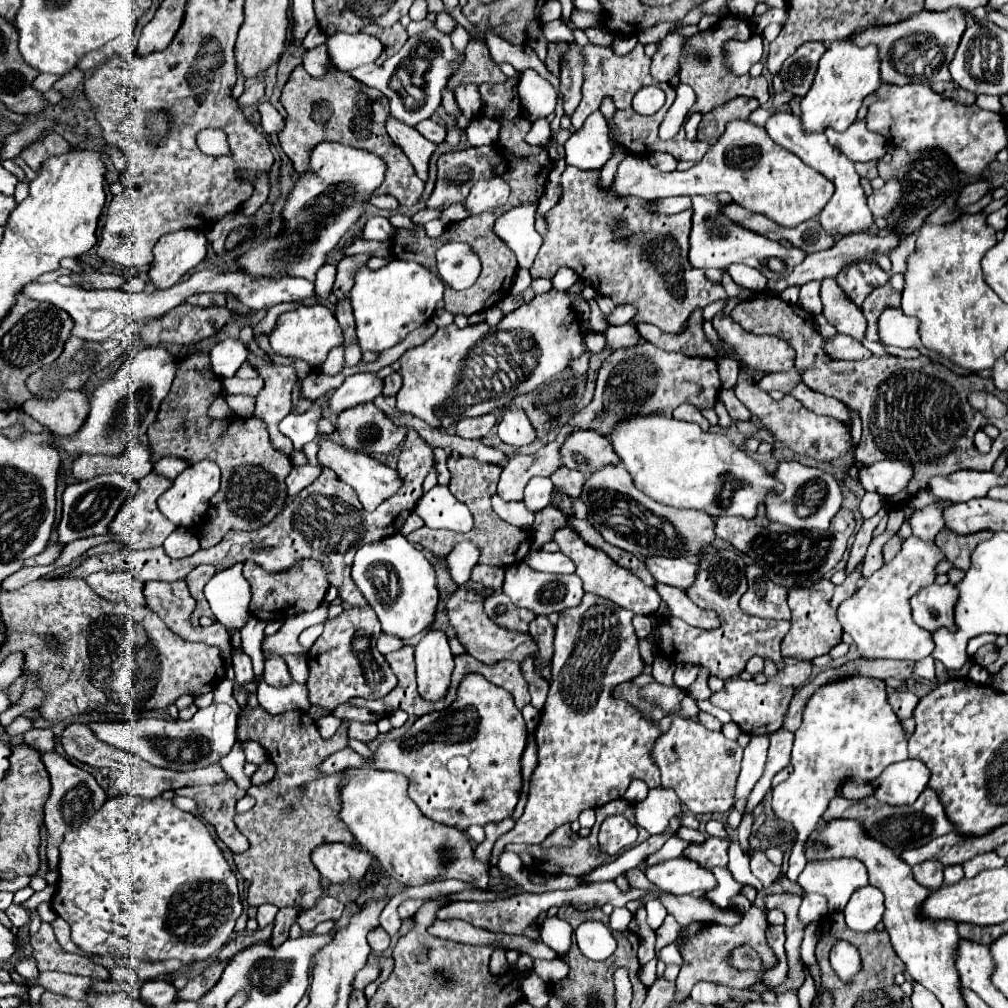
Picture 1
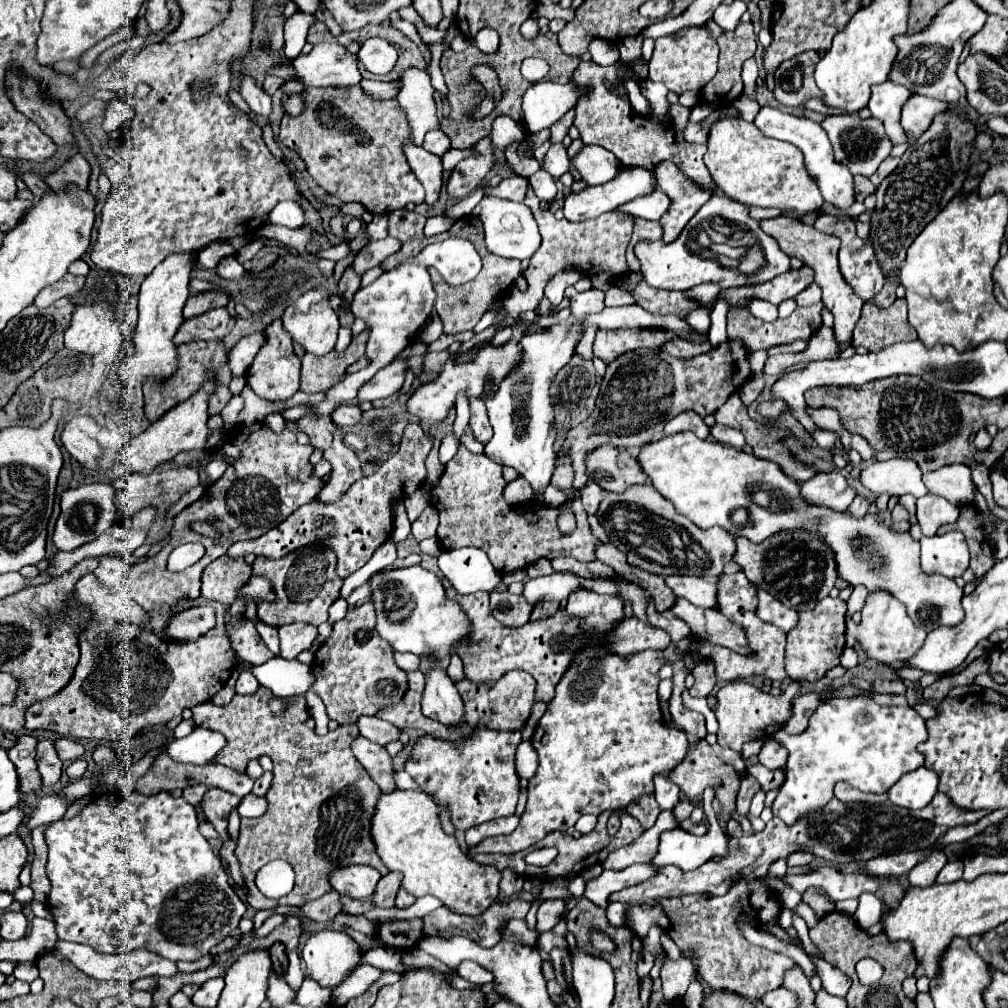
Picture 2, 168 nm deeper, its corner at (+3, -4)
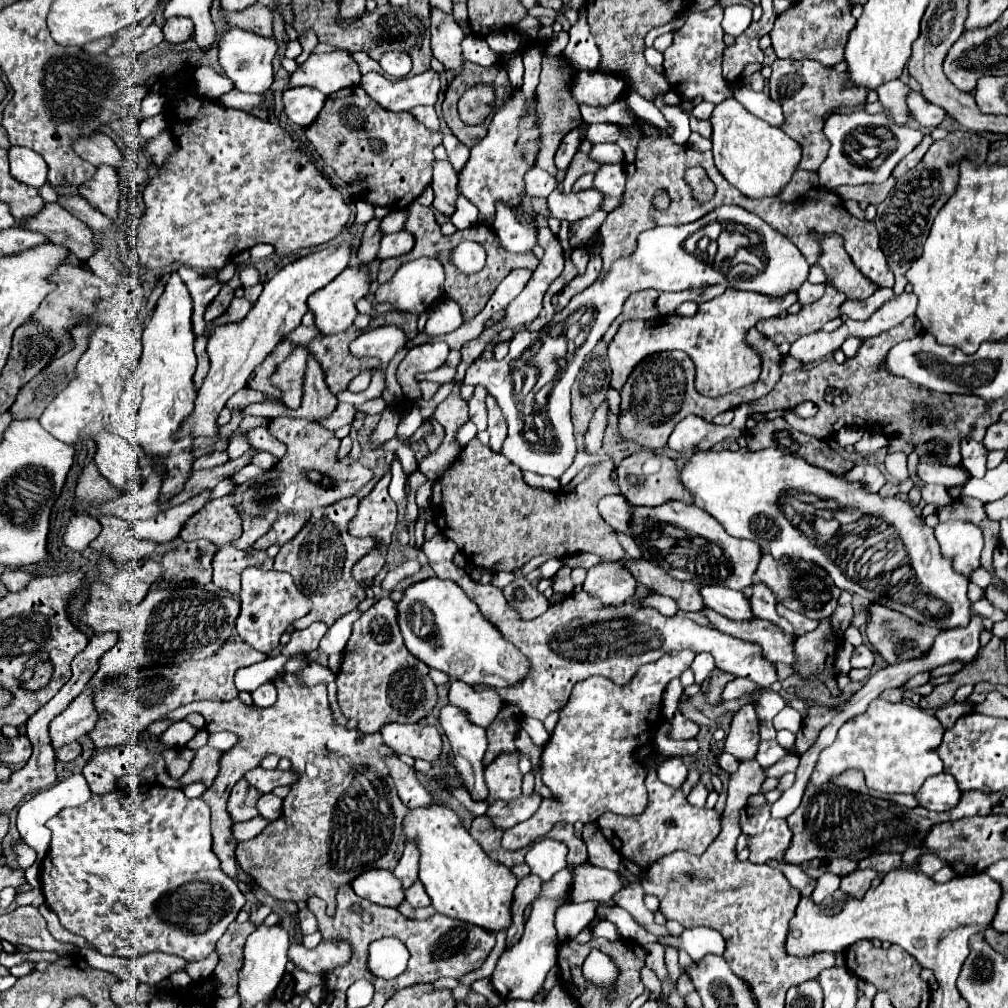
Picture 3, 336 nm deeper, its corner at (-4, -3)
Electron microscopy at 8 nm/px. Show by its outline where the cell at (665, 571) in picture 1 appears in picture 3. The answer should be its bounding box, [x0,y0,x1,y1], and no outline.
[700,584,754,620]

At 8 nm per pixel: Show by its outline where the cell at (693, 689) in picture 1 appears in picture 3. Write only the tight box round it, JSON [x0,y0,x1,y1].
[722,678,758,700]

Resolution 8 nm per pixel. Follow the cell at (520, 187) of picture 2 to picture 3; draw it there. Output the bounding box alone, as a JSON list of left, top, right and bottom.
[524,168,558,198]

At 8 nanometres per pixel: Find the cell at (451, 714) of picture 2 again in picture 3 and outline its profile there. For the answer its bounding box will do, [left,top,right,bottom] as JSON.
[440,704,488,800]

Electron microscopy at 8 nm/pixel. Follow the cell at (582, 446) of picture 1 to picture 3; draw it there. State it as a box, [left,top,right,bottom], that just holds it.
[616,450,692,506]

